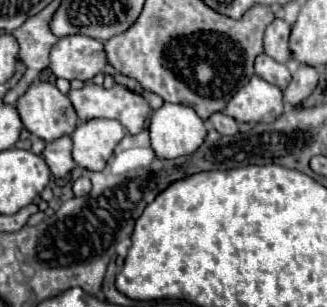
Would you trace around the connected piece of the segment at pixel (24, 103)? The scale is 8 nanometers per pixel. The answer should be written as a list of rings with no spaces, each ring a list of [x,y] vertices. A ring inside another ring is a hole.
[[[32,82],[26,94],[18,98],[16,110],[26,130],[46,142],[72,134],[78,124],[78,116],[74,114],[68,96],[50,82]]]

